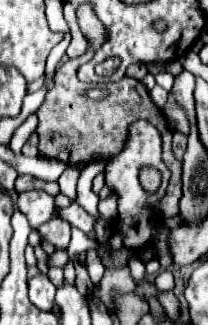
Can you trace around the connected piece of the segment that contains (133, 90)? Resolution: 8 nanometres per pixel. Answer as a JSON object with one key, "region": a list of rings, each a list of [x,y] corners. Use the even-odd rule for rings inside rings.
{"region":[[[68,59],[54,75],[54,87],[46,93],[46,99],[38,111],[40,123],[38,123],[38,135],[40,135],[40,155],[48,159],[58,159],[64,163],[90,163],[94,159],[112,159],[120,153],[124,147],[128,127],[138,121],[146,119],[150,121],[162,135],[162,159],[172,171],[170,185],[166,191],[166,197],[160,201],[160,215],[162,217],[174,217],[180,213],[178,203],[182,197],[182,163],[172,153],[172,131],[166,125],[164,115],[160,109],[154,107],[146,87],[132,79],[124,77],[120,83],[110,85],[110,95],[104,101],[92,101],[82,97],[80,93],[86,89],[84,83],[76,77],[78,71],[78,59]]]}

